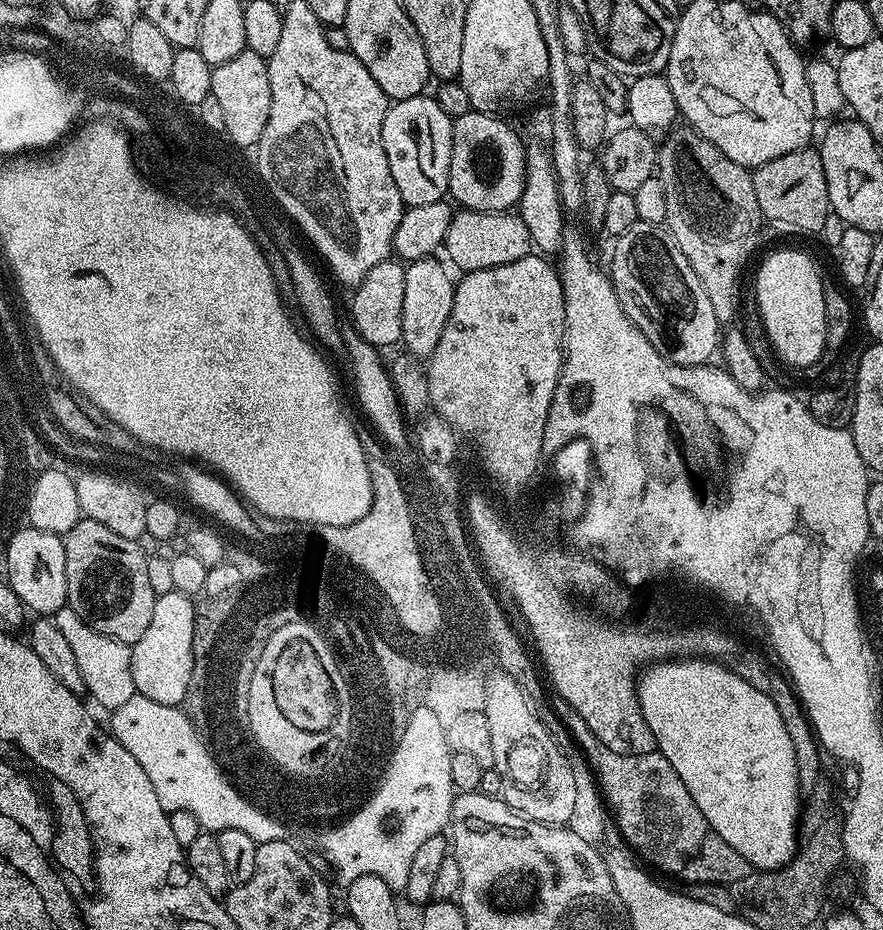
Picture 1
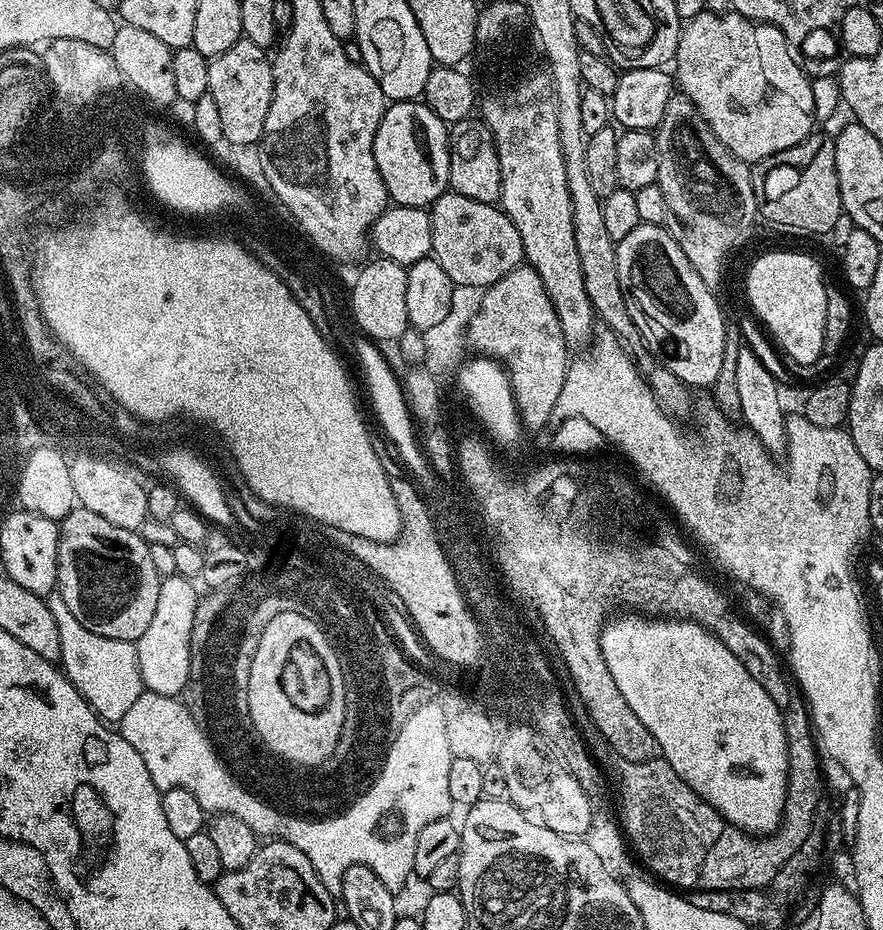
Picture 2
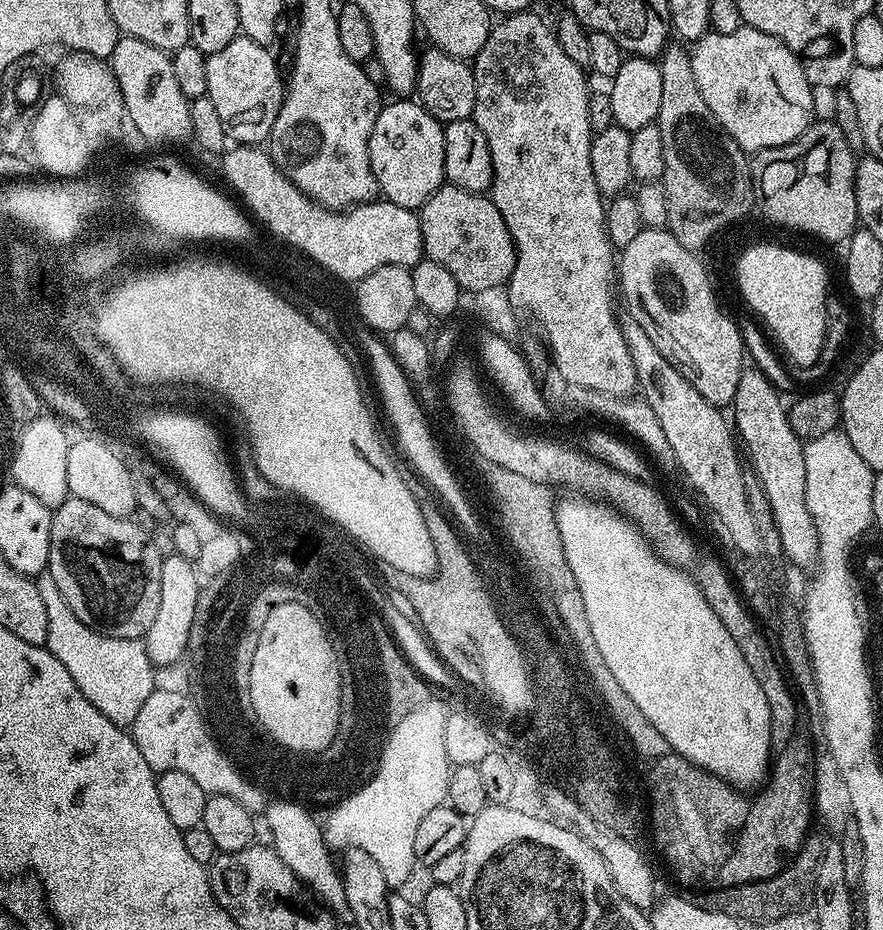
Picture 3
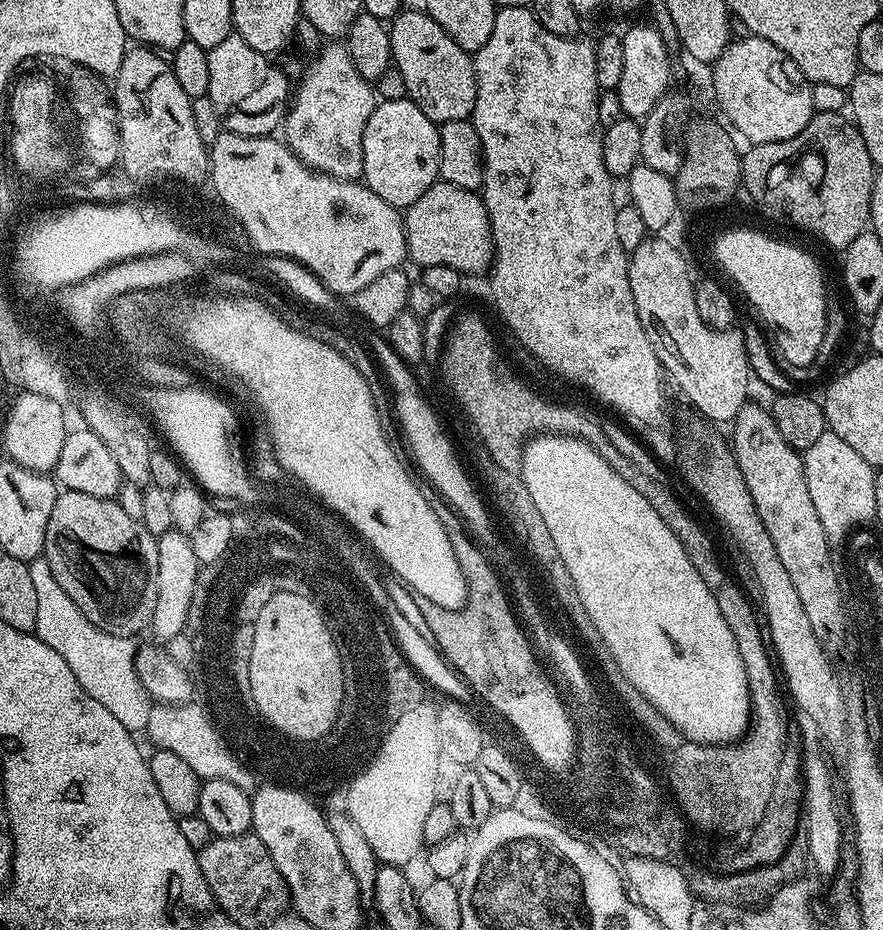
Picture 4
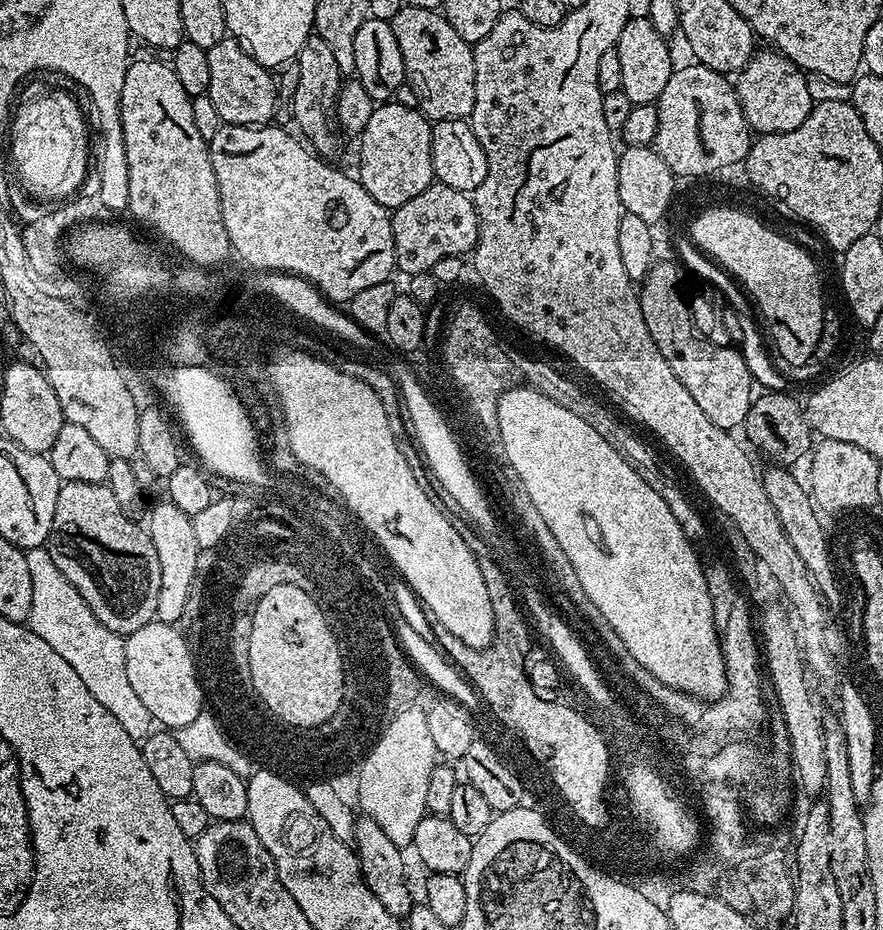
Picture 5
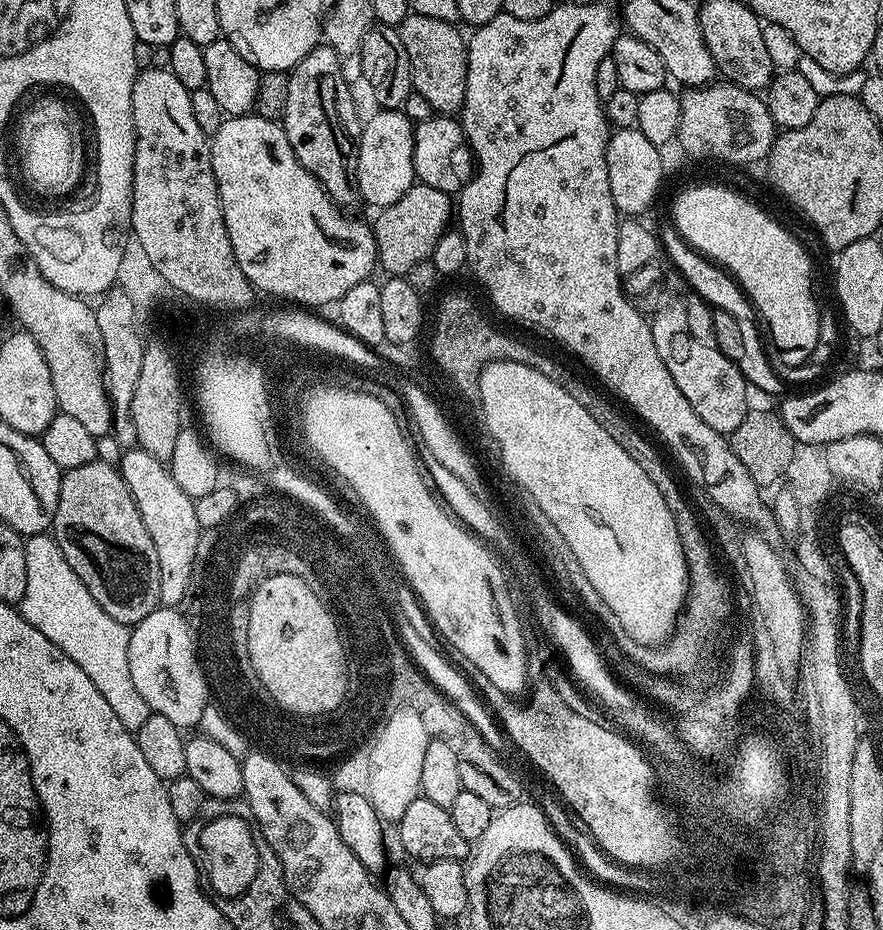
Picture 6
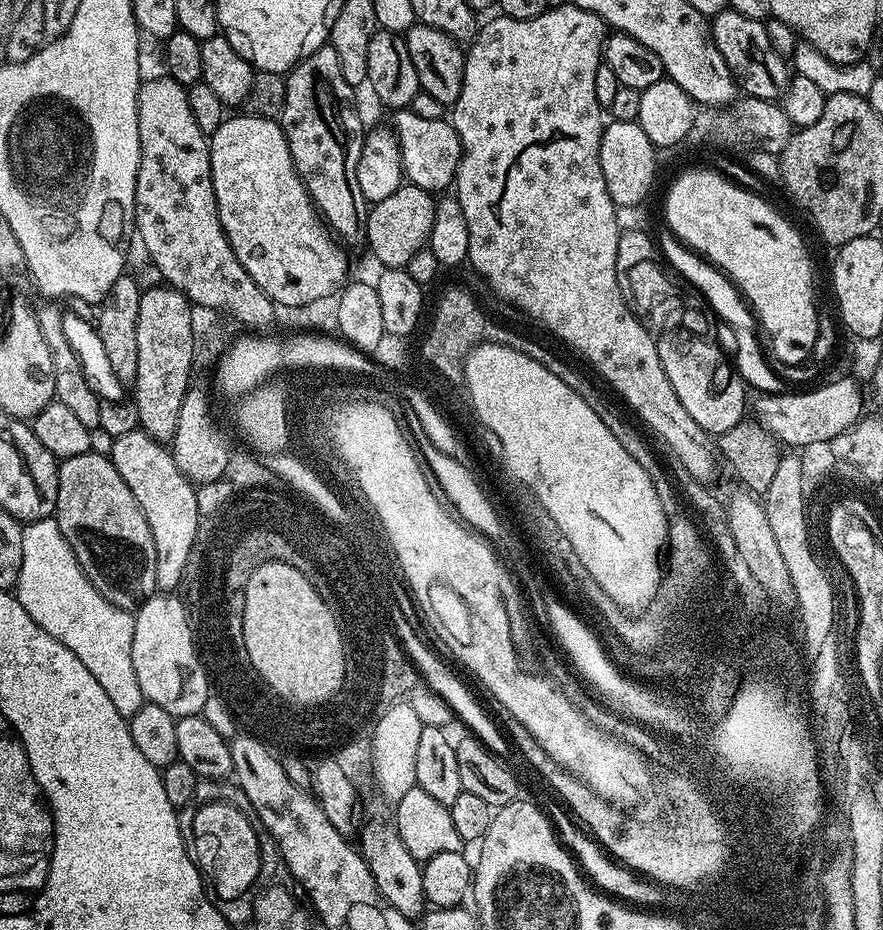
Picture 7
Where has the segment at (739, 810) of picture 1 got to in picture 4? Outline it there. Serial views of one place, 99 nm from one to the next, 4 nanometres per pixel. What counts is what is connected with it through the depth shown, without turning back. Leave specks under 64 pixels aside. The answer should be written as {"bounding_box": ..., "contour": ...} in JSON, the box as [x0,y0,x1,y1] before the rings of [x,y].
{"bounding_box":[525,440,753,742],"contour":[[[539,440],[538,443],[532,444],[532,448],[528,448],[527,461],[525,470],[527,489],[530,490],[530,495],[535,497],[535,505],[538,506],[539,512],[543,512],[546,527],[552,528],[554,543],[560,544],[564,571],[573,579],[574,590],[581,599],[587,623],[596,627],[601,642],[616,659],[616,664],[620,667],[619,675],[627,678],[661,714],[672,719],[674,726],[681,727],[682,734],[696,736],[698,742],[727,742],[728,736],[736,736],[736,732],[740,732],[740,728],[744,727],[744,718],[752,719],[753,689],[747,682],[746,669],[742,664],[734,634],[730,632],[730,627],[722,616],[717,593],[709,589],[703,581],[703,572],[694,570],[694,562],[690,562],[674,530],[670,530],[670,526],[662,522],[658,510],[654,510],[654,506],[650,506],[650,502],[646,502],[646,498],[642,498],[642,494],[638,494],[638,490],[634,490],[630,482],[626,482],[624,473],[615,472],[589,444],[576,444],[576,440]]]}

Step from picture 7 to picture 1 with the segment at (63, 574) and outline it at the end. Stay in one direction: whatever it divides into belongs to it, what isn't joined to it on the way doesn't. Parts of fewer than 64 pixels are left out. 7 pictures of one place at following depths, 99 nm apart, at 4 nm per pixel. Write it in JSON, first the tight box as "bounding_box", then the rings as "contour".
{"bounding_box":[54,607,137,710],"contour":[[[70,607],[59,608],[54,619],[58,630],[62,630],[62,635],[66,637],[66,643],[78,662],[85,693],[89,697],[92,695],[105,710],[130,702],[130,698],[137,695],[132,673],[132,645],[118,642],[106,634],[98,634],[98,630],[82,622],[82,618],[78,618],[78,614],[74,614],[74,610]]]}

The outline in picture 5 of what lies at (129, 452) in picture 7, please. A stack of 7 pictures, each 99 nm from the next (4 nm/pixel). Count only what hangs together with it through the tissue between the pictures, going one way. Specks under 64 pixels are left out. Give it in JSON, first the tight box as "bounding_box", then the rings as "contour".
{"bounding_box":[146,502,198,624],"contour":[[[170,502],[151,505],[146,516],[146,531],[152,537],[154,550],[158,550],[158,570],[162,574],[162,586],[158,590],[158,610],[156,619],[163,624],[180,622],[186,610],[190,588],[194,582],[194,570],[198,566],[198,538],[194,538],[192,518],[182,514],[178,506]]]}

